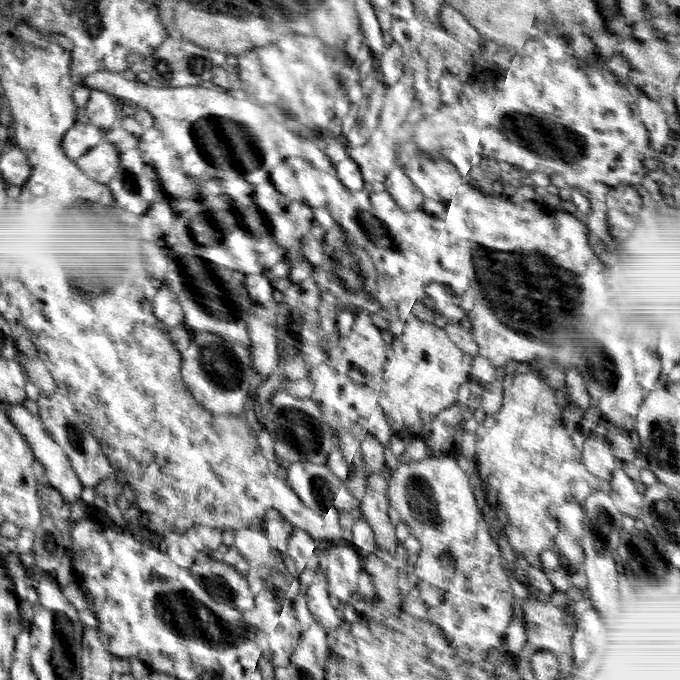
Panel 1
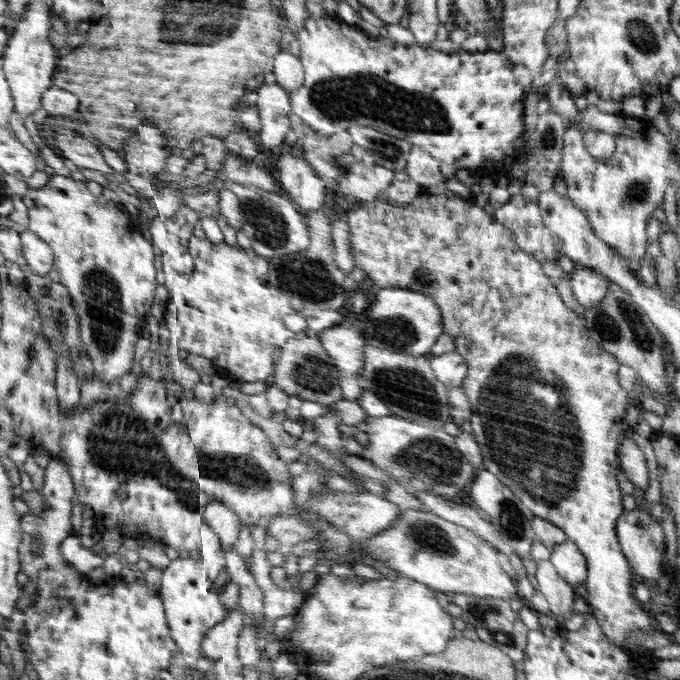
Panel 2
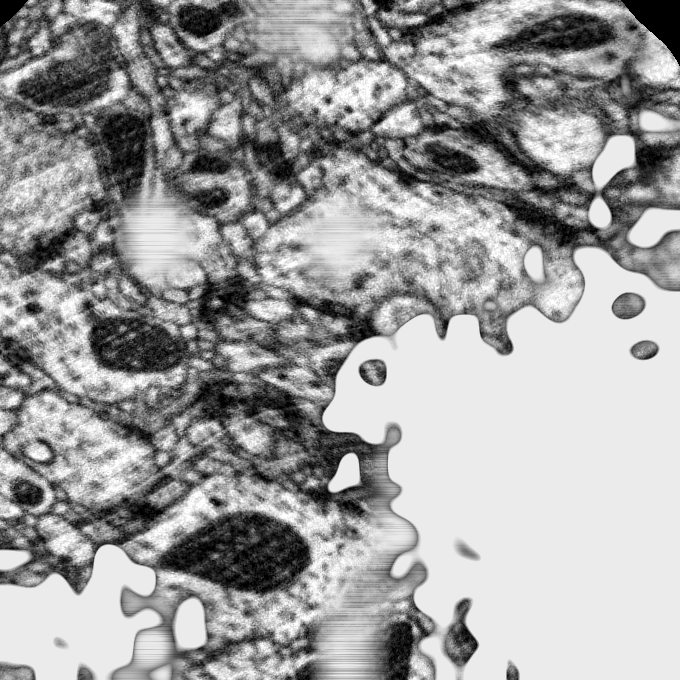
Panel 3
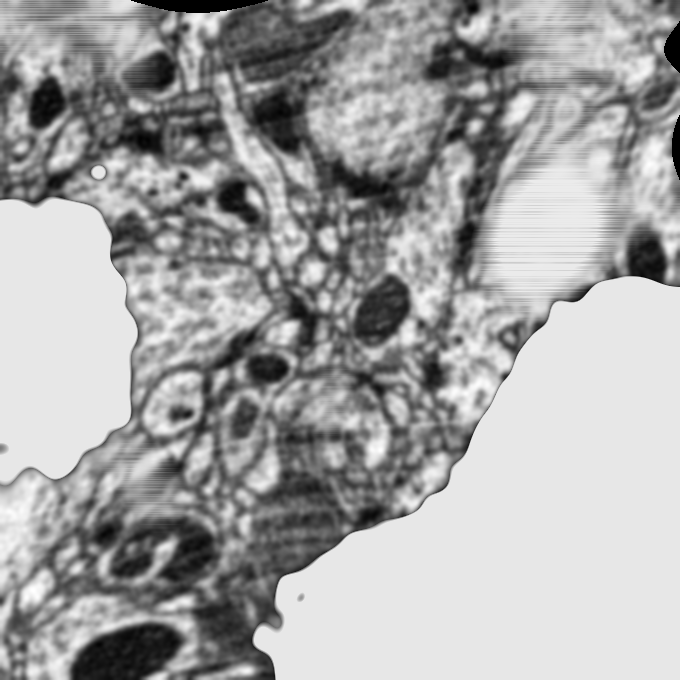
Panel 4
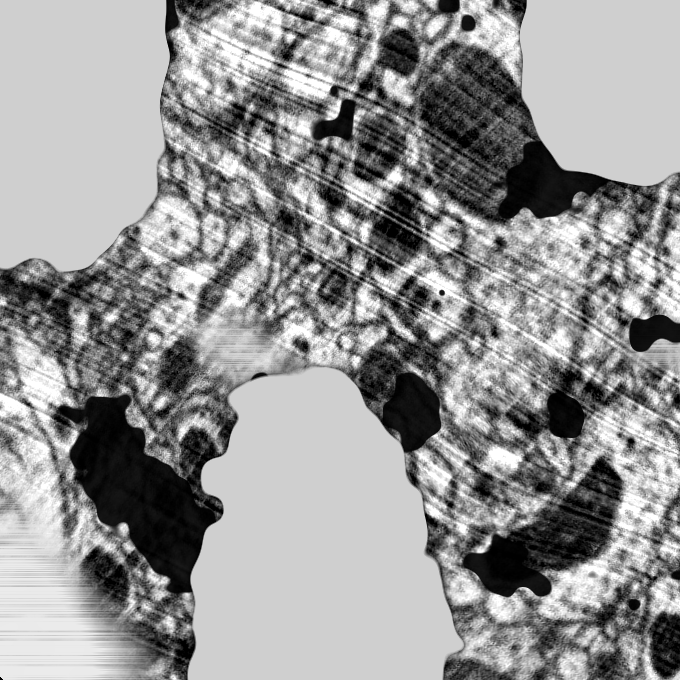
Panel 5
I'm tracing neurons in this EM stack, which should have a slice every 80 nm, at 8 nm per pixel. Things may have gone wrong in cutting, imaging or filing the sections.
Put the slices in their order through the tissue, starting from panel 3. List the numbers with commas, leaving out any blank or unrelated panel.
3, 4, 1, 2, 5

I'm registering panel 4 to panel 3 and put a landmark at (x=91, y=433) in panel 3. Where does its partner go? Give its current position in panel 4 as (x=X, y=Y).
(x=463, y=351)

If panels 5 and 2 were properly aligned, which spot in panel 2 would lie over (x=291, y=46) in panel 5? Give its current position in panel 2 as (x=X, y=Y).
(x=440, y=588)

